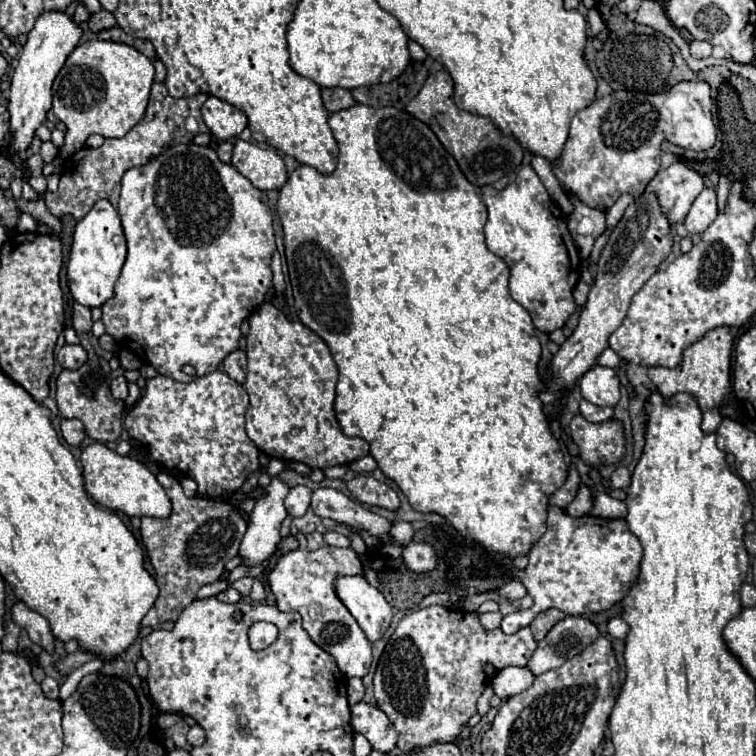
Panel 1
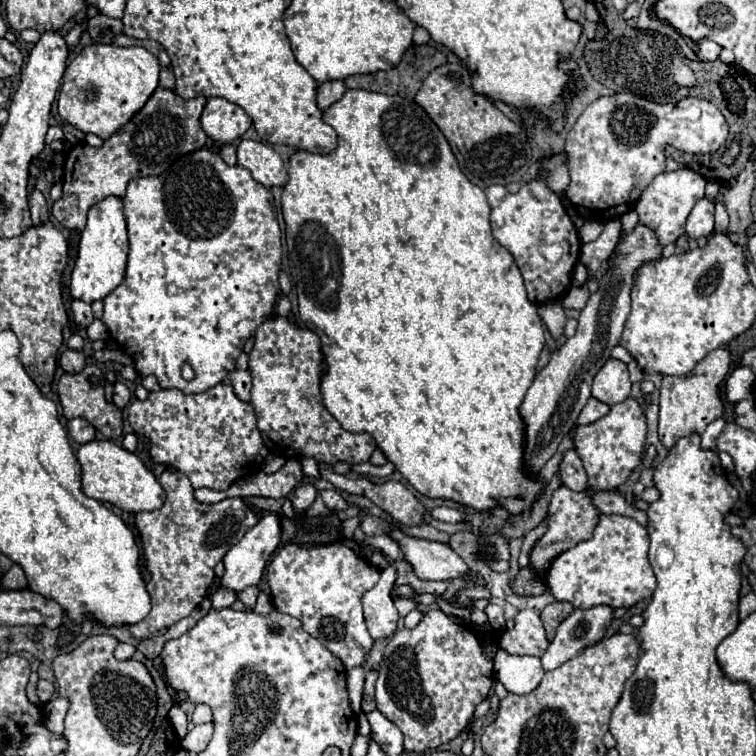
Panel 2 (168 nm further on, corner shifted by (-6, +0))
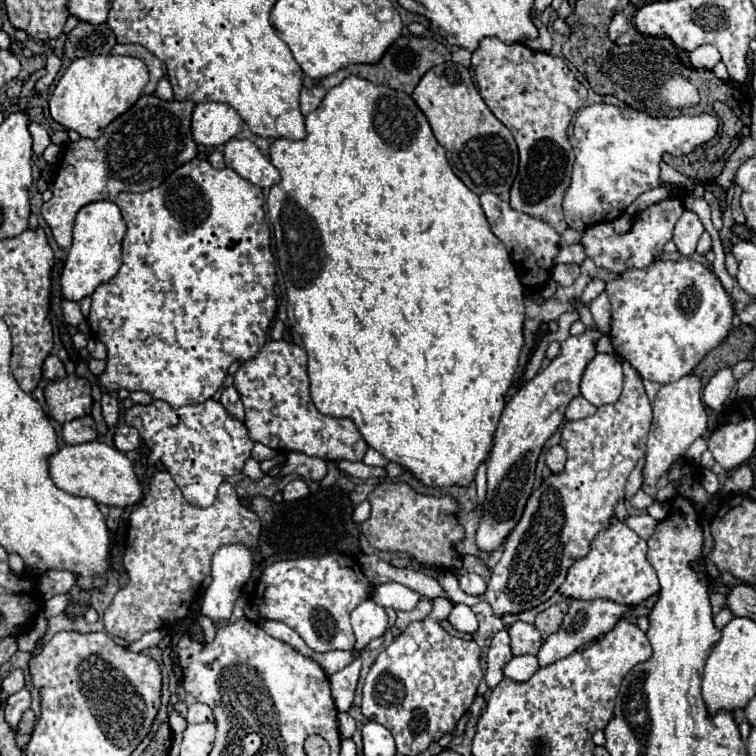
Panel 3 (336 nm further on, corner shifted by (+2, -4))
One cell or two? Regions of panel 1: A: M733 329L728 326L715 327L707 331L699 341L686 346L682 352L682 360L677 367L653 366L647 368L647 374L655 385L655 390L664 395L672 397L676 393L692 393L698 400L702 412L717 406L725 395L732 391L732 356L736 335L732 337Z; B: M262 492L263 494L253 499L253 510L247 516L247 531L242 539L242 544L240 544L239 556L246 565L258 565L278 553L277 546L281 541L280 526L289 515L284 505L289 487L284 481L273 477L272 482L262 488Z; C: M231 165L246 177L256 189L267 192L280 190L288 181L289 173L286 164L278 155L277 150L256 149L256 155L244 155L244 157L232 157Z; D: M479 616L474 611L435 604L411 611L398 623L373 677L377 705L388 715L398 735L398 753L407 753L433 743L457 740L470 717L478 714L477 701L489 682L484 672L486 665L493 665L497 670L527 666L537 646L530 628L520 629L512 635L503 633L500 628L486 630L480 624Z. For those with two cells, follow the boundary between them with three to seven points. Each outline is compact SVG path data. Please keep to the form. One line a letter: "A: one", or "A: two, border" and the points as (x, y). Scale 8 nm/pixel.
A: one
B: one
C: one
D: one

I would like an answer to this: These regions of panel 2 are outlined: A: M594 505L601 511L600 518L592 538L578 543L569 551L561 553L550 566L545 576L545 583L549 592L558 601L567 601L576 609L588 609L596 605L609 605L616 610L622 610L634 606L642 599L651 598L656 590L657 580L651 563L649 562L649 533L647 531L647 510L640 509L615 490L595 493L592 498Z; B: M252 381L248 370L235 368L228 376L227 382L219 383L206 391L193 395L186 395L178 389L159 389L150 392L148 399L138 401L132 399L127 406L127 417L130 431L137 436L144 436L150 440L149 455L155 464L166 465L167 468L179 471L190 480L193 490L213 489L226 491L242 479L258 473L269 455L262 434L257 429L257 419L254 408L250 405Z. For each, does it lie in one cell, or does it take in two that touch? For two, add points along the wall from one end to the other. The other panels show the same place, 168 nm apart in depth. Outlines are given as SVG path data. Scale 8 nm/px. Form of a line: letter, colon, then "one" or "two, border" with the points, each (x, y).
A: two, border (601, 514), (614, 513), (630, 516), (646, 526)
B: two, border (227, 381), (233, 392), (239, 398), (248, 402)

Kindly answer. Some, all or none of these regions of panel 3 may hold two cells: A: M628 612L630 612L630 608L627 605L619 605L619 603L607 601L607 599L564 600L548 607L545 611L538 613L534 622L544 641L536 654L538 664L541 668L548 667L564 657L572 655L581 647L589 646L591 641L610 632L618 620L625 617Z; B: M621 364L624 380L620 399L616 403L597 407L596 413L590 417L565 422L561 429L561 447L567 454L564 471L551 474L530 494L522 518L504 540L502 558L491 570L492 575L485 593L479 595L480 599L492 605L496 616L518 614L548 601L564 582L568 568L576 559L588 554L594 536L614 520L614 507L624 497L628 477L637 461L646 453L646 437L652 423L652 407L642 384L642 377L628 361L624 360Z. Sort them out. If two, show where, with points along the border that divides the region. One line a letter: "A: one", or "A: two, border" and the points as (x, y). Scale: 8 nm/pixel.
A: two, border (570, 601), (557, 629), (543, 640)
B: one

